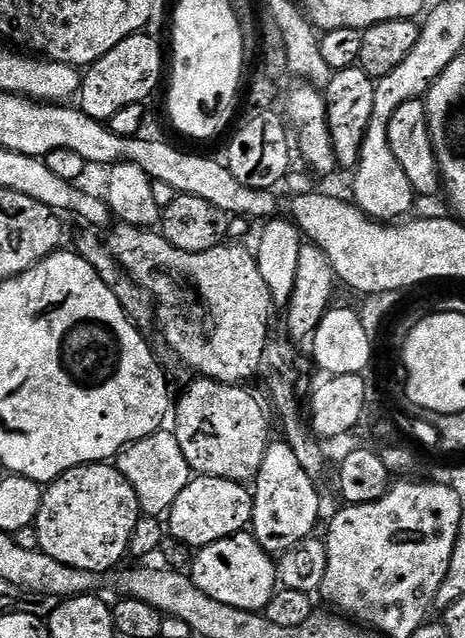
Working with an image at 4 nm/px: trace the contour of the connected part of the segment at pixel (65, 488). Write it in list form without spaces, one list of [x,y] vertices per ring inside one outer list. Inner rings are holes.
[[[110,462],[86,463],[83,467],[69,469],[60,479],[46,484],[40,512],[33,525],[37,529],[39,550],[53,557],[53,561],[61,561],[61,565],[73,565],[73,569],[106,573],[110,567],[118,568],[123,555],[128,554],[129,537],[133,537],[133,525],[137,525],[140,517],[137,493],[133,493],[133,485],[125,481],[118,466]]]

